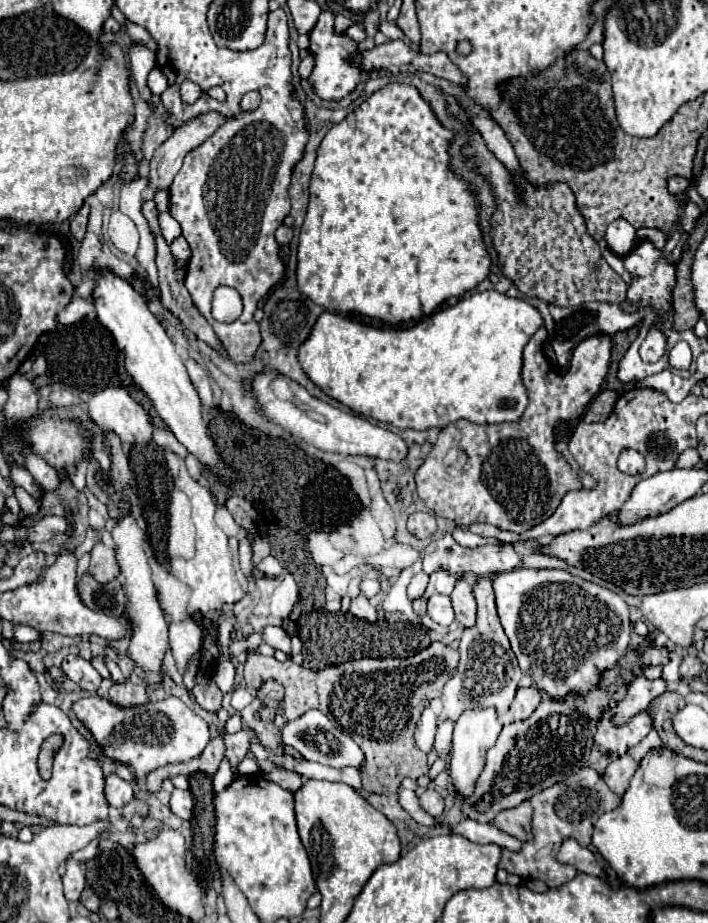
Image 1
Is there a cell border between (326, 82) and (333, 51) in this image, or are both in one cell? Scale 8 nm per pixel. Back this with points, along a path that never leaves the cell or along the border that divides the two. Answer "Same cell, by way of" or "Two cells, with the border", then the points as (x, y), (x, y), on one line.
Same cell, by way of (331, 82)

